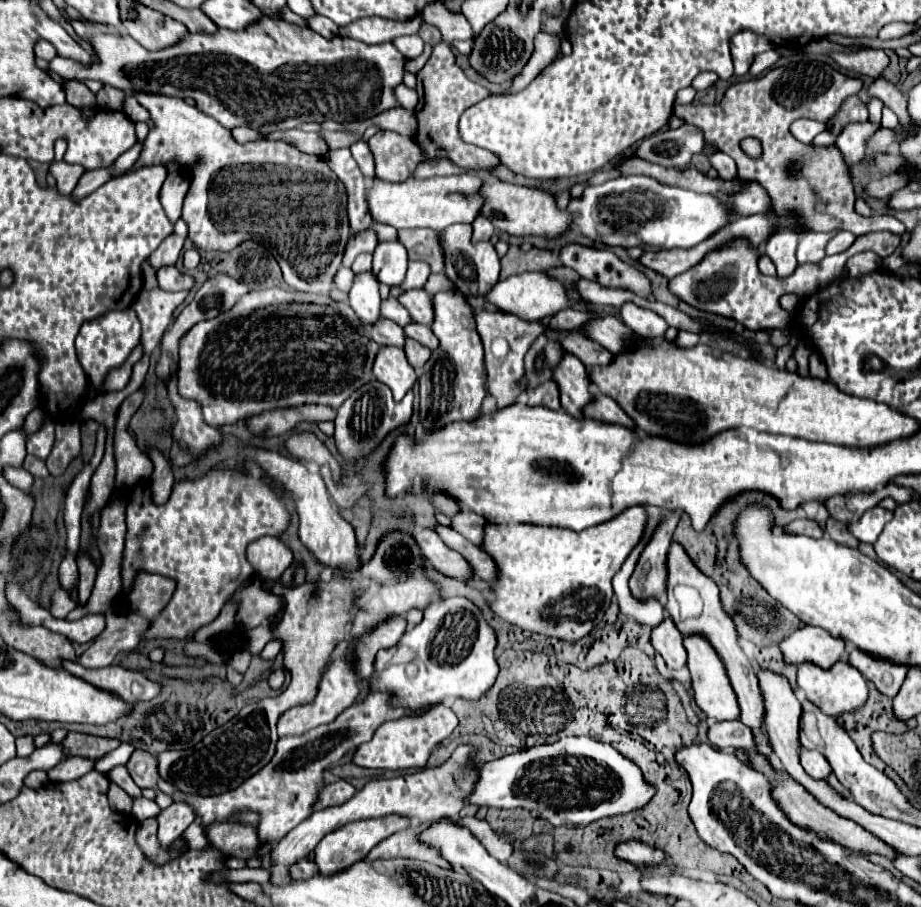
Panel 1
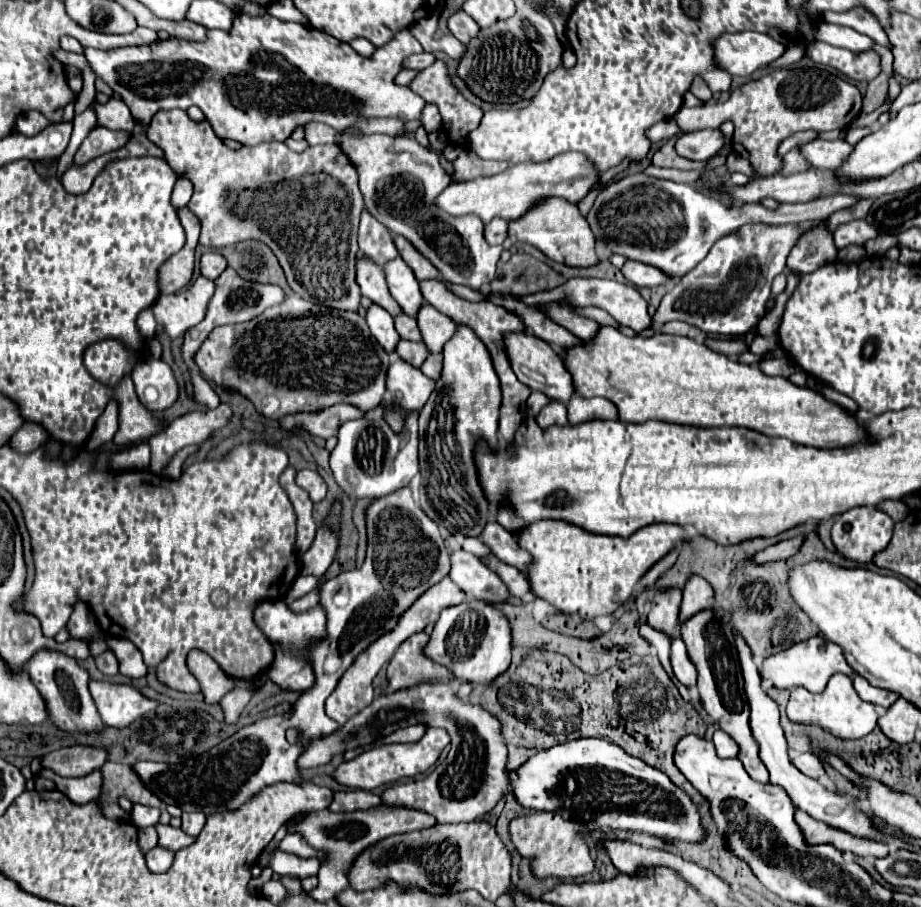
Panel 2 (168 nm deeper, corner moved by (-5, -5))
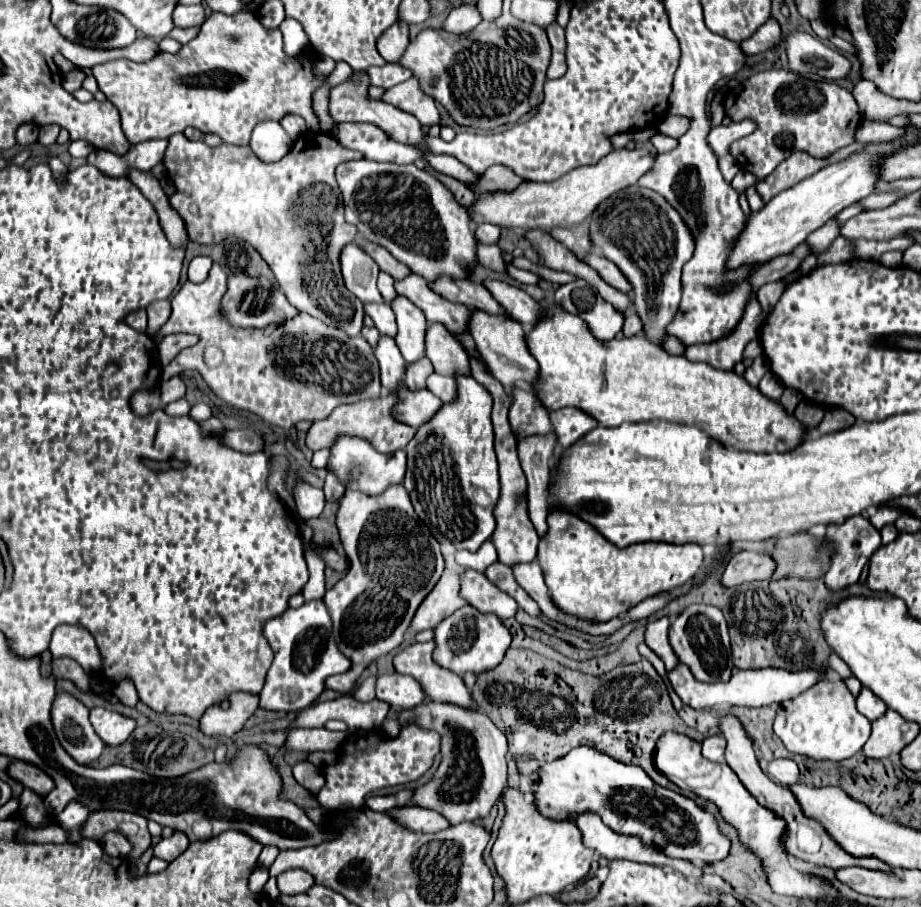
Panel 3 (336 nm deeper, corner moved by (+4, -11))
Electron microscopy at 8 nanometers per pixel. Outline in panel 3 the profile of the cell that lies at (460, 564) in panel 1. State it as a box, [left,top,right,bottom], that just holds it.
[459,568,517,620]

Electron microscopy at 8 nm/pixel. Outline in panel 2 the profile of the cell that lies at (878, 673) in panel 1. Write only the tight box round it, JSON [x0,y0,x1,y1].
[852,674,898,708]

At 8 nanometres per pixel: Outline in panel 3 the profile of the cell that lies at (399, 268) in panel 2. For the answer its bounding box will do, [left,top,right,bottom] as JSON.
[389,296,427,362]

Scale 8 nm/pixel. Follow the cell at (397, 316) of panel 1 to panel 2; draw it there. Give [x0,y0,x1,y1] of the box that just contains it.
[356,254,402,316]

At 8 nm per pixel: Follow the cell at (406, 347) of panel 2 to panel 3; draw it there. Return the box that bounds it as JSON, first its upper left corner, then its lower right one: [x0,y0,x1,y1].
[403,356,433,388]

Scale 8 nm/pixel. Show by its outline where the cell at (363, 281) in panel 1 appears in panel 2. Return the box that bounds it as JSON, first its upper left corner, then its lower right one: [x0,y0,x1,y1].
[366,304,400,354]

